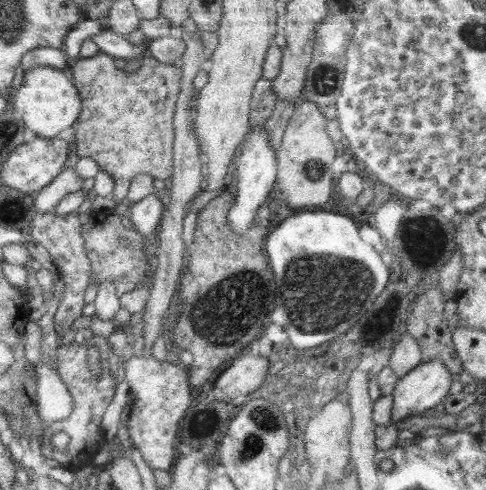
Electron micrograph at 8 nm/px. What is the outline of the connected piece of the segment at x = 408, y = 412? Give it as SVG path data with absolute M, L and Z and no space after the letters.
M439 360L421 362L397 381L391 422L419 415L442 403L455 377Z

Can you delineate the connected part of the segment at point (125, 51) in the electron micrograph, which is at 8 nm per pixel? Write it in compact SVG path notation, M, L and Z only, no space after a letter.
M105 29L91 39L98 45L100 53L107 54L112 58L121 58L126 62L142 61L146 56L146 43L132 44L125 35L116 34L114 31Z

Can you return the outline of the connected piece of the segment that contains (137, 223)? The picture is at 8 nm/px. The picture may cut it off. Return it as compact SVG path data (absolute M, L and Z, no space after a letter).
M157 192L145 196L138 202L129 203L127 214L133 228L145 238L148 238L150 234L154 234L156 238L155 230L156 226L161 223L164 205L161 194Z

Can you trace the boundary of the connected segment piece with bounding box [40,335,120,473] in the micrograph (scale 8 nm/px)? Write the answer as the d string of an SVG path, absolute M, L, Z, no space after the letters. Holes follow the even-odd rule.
M92 335L84 343L76 343L74 340L65 345L60 345L56 349L55 358L57 359L57 373L67 386L69 393L74 400L74 410L72 414L59 422L47 423L41 430L43 436L41 438L41 453L46 458L53 458L58 462L59 466L70 472L76 472L83 464L92 462L92 458L101 448L104 441L104 431L100 426L102 416L104 416L107 407L111 404L116 386L120 378L116 379L114 375L100 376L93 375L89 371L87 360L87 350L90 346L98 346L98 336ZM55 432L66 432L70 437L70 444L66 450L57 450L51 443L51 436Z

